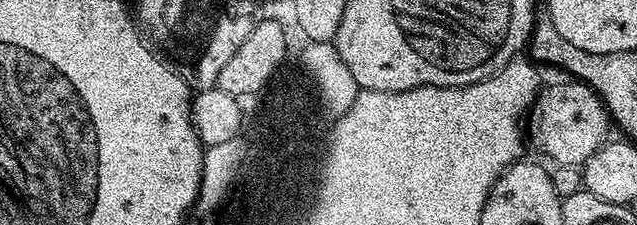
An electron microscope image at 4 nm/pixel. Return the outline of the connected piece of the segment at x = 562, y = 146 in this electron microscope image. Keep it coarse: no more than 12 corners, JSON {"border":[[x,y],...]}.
{"border":[[576,79],[538,92],[527,117],[553,163],[581,167],[610,136]]}

